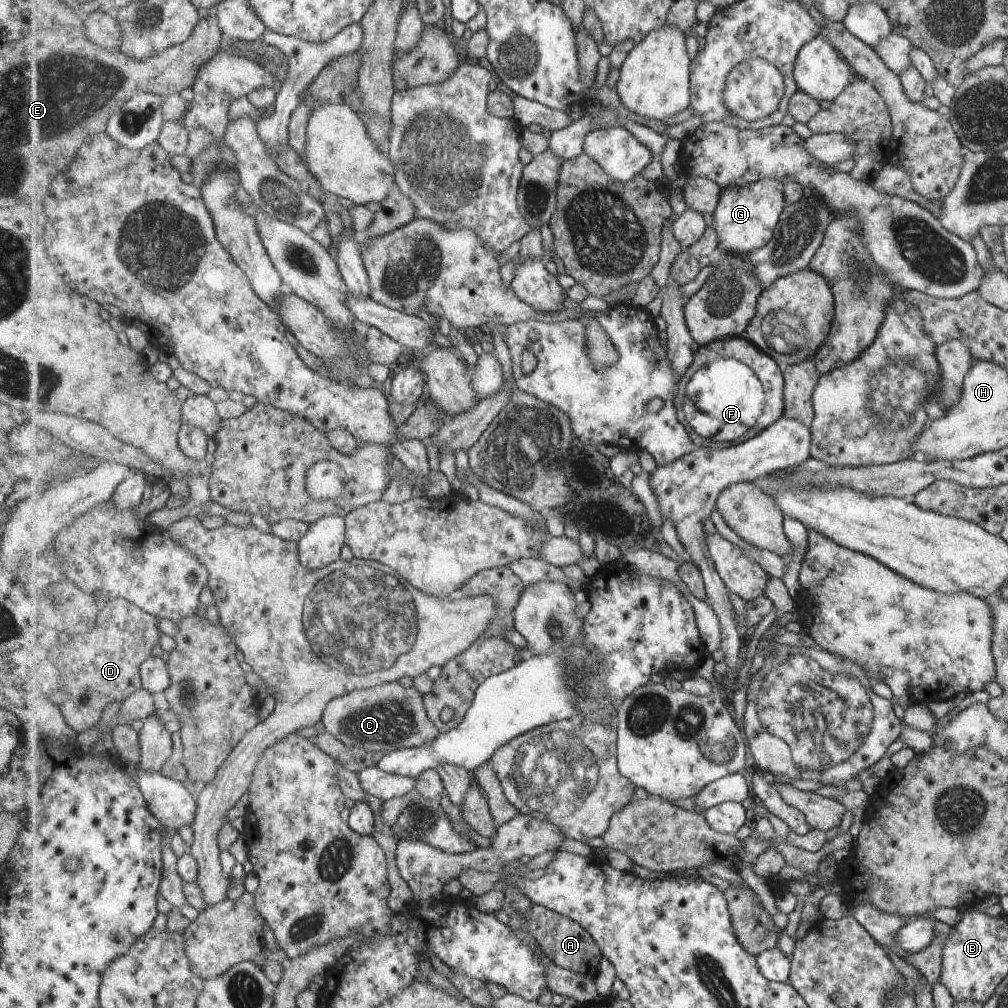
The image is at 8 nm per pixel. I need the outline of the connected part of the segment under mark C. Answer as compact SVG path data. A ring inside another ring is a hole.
M397 681L370 689L357 689L348 695L333 699L325 709L322 724L327 733L341 740L345 746L363 746L367 750L381 750L381 752L429 745L441 734L440 728L437 728L437 725L428 717L424 696L413 686L403 688Z

